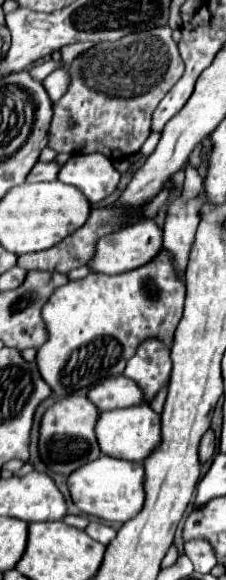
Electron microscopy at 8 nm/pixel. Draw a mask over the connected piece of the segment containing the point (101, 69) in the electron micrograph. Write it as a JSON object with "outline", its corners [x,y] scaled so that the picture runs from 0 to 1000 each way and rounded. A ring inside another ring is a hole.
{"outline":[[[699,47],[628,57],[575,57],[504,74],[434,74],[398,88],[354,91],[301,116],[310,147],[265,174],[230,181],[230,212],[212,229],[212,253],[248,264],[451,264],[496,278],[584,271],[619,260],[664,233],[673,195],[761,147],[805,133],[805,102],[788,78],[761,71],[752,47]],[[327,209],[327,219],[301,212]]]}

